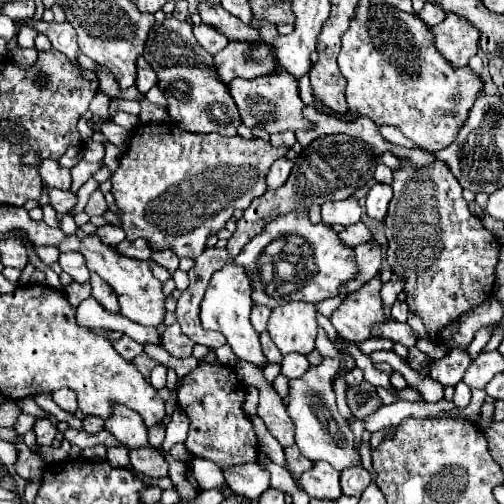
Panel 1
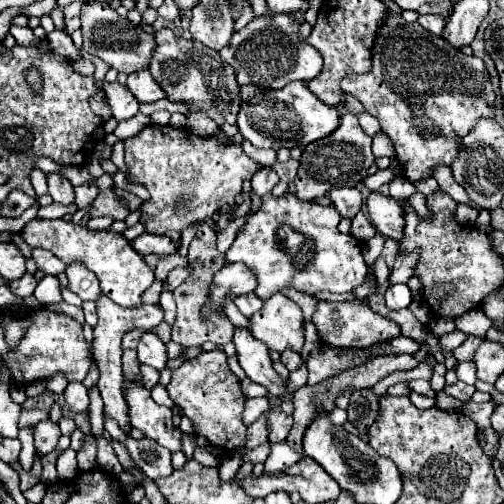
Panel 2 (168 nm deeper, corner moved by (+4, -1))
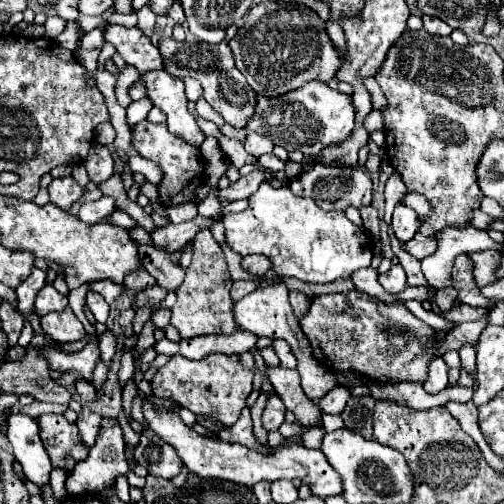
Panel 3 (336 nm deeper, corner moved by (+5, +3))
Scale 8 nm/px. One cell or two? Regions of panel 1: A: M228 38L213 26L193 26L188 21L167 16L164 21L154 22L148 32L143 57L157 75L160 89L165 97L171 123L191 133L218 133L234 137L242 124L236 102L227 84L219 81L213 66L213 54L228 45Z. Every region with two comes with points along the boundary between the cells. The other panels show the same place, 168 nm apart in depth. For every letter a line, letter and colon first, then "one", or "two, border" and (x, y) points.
A: two, border (193, 26), (193, 37), (207, 52), (212, 54)

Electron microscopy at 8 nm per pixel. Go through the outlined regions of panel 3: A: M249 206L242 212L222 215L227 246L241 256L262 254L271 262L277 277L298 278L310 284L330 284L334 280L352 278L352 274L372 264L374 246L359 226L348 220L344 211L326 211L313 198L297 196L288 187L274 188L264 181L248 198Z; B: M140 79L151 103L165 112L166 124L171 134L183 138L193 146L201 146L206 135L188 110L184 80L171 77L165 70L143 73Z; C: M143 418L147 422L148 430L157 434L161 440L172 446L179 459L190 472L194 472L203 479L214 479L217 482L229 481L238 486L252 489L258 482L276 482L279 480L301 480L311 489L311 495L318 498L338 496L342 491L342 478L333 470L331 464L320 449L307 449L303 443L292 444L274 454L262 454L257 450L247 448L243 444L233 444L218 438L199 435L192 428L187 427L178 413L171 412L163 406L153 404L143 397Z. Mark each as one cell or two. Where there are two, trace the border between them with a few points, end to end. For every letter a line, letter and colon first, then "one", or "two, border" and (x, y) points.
A: one
B: one
C: one

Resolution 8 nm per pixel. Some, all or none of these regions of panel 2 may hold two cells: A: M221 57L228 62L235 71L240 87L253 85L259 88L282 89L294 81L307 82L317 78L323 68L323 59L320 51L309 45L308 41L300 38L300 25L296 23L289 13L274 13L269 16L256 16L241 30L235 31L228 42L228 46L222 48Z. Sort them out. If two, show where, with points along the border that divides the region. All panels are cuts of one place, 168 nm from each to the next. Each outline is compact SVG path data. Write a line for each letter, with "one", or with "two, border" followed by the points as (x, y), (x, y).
A: one

